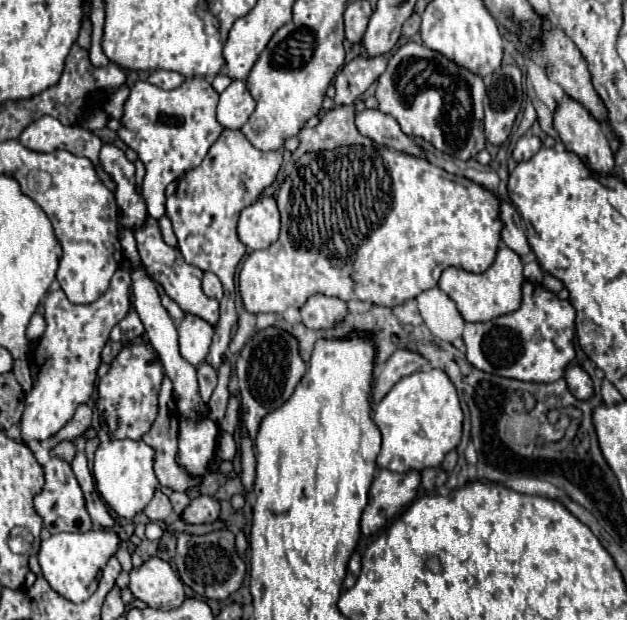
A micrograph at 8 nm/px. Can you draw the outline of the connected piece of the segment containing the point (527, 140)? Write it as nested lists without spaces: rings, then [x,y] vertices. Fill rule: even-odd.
[[[523,135],[515,149],[513,149],[513,159],[519,163],[519,161],[527,161],[531,159],[537,151],[541,149],[541,139],[537,135]]]

